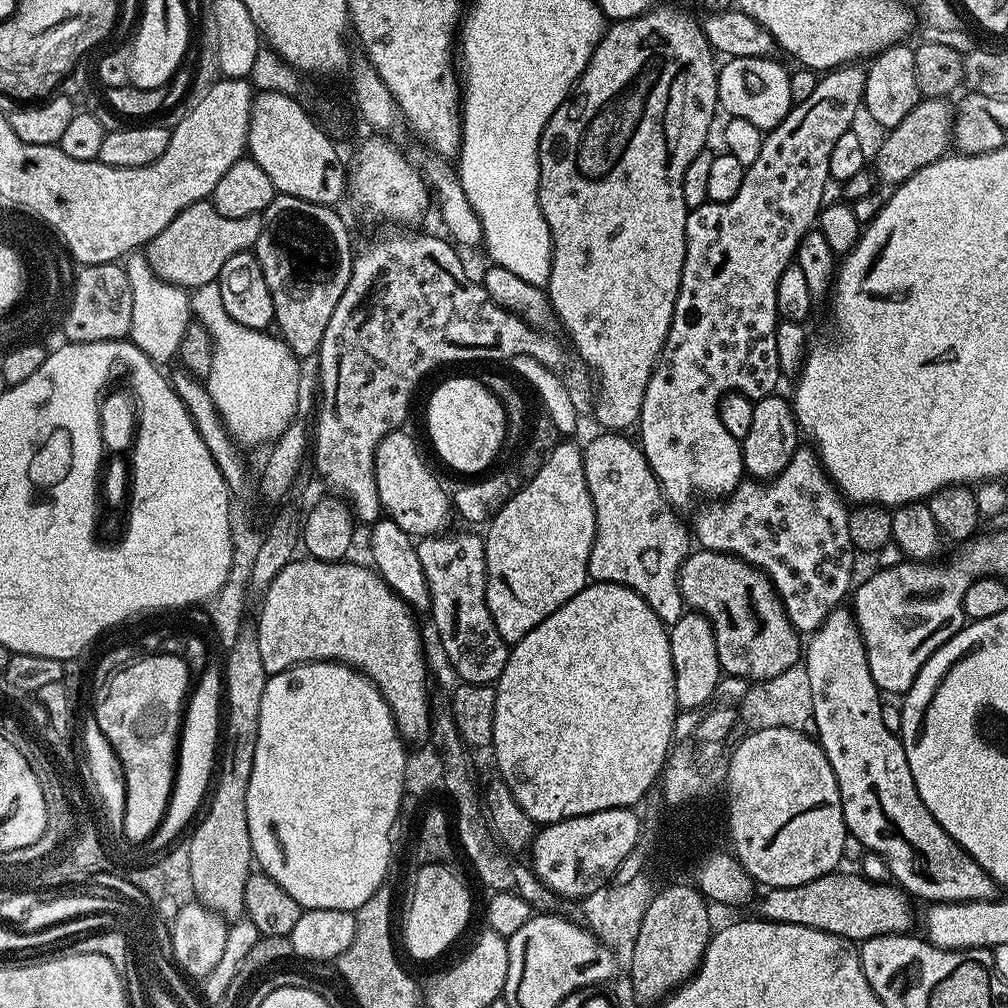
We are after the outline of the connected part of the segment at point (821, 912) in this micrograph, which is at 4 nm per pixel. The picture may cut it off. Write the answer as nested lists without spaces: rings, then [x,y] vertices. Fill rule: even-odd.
[[[837,870],[802,886],[767,889],[760,900],[759,915],[765,920],[773,920],[775,924],[810,926],[853,942],[863,942],[875,936],[911,933],[909,897],[899,887],[888,884],[875,884],[872,880],[847,876],[844,870]]]

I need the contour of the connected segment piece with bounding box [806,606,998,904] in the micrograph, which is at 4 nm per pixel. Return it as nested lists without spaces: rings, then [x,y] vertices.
[[[836,607],[829,613],[827,618],[822,621],[820,627],[811,633],[810,639],[812,639],[812,641],[810,641],[809,644],[807,641],[806,644],[806,660],[808,656],[806,667],[810,676],[811,693],[814,694],[813,720],[817,723],[816,736],[818,737],[820,749],[826,754],[826,758],[830,762],[830,766],[836,775],[838,790],[840,791],[840,801],[842,802],[844,824],[848,827],[851,839],[853,841],[857,840],[860,844],[865,844],[870,851],[877,852],[877,854],[884,859],[884,864],[888,867],[889,874],[893,876],[891,879],[895,881],[909,897],[915,898],[915,896],[917,896],[920,900],[926,900],[925,902],[935,902],[938,904],[993,899],[993,897],[997,895],[998,885],[996,885],[995,882],[988,877],[986,872],[974,862],[972,856],[969,855],[968,851],[964,849],[954,837],[950,834],[946,834],[946,830],[937,822],[934,818],[934,814],[930,814],[930,810],[922,802],[922,798],[914,786],[914,774],[910,774],[910,762],[906,762],[906,750],[904,749],[903,742],[900,741],[897,733],[886,730],[886,726],[882,722],[882,693],[880,689],[877,688],[874,678],[870,674],[870,666],[866,662],[866,650],[864,649],[864,643],[860,637],[858,626],[856,625],[856,617],[852,615],[847,607]]]

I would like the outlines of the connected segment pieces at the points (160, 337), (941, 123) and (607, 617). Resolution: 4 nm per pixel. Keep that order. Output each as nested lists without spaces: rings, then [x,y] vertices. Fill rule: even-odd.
[[[129,255],[126,271],[130,282],[130,298],[134,298],[134,318],[130,318],[128,331],[132,344],[138,346],[140,355],[147,356],[153,362],[175,361],[192,316],[189,293],[177,284],[163,280],[150,266],[147,255]]]
[[[924,98],[916,104],[910,114],[898,126],[887,129],[884,141],[876,152],[876,168],[874,176],[889,186],[904,184],[918,170],[930,166],[934,161],[942,159],[953,143],[954,108],[944,98]]]
[[[589,583],[581,592],[574,594],[550,618],[546,618],[526,638],[511,645],[508,661],[502,670],[494,689],[493,740],[490,752],[496,755],[496,768],[499,779],[514,794],[514,802],[537,825],[557,824],[570,818],[594,814],[611,808],[632,808],[639,805],[654,785],[661,779],[661,772],[667,762],[668,751],[673,747],[672,731],[676,728],[678,705],[674,694],[674,662],[668,641],[669,629],[660,621],[658,614],[640,595],[625,584]]]

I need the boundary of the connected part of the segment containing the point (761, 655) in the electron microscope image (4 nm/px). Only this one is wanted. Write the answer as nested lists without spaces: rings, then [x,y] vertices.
[[[689,551],[680,567],[680,593],[691,611],[700,613],[714,630],[714,642],[718,646],[718,662],[725,673],[737,676],[745,682],[757,682],[774,678],[798,664],[802,656],[801,633],[791,624],[783,602],[767,576],[752,565],[729,556],[726,552]]]

